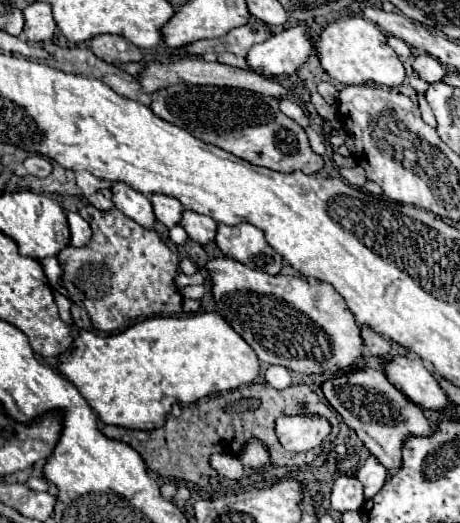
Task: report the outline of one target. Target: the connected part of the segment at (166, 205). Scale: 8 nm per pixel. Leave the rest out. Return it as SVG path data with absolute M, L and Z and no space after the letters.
M151 195L151 203L155 209L157 219L167 227L175 227L181 223L181 215L183 215L183 205L169 195Z

